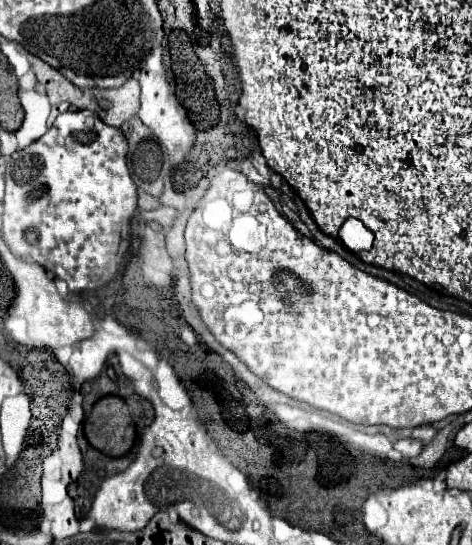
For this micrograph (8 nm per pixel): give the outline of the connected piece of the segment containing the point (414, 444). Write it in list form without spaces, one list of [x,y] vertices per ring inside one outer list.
[[[401,439],[393,447],[397,451],[401,451],[405,457],[417,457],[425,449],[425,443],[419,441],[419,439]]]

